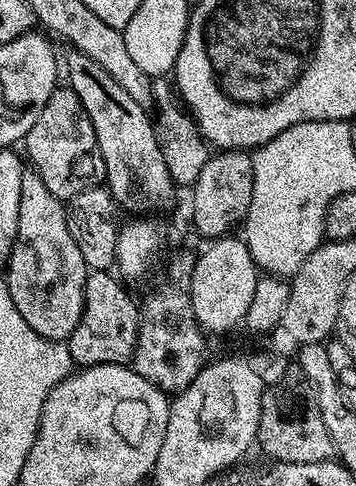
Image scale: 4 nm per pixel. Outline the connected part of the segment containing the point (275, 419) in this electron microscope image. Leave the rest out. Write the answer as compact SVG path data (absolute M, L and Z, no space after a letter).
M290 363L286 378L275 389L263 388L256 445L274 463L316 463L331 460L335 456L334 444L324 427L324 419L320 419L320 407L316 407L307 389L304 371L296 363Z

